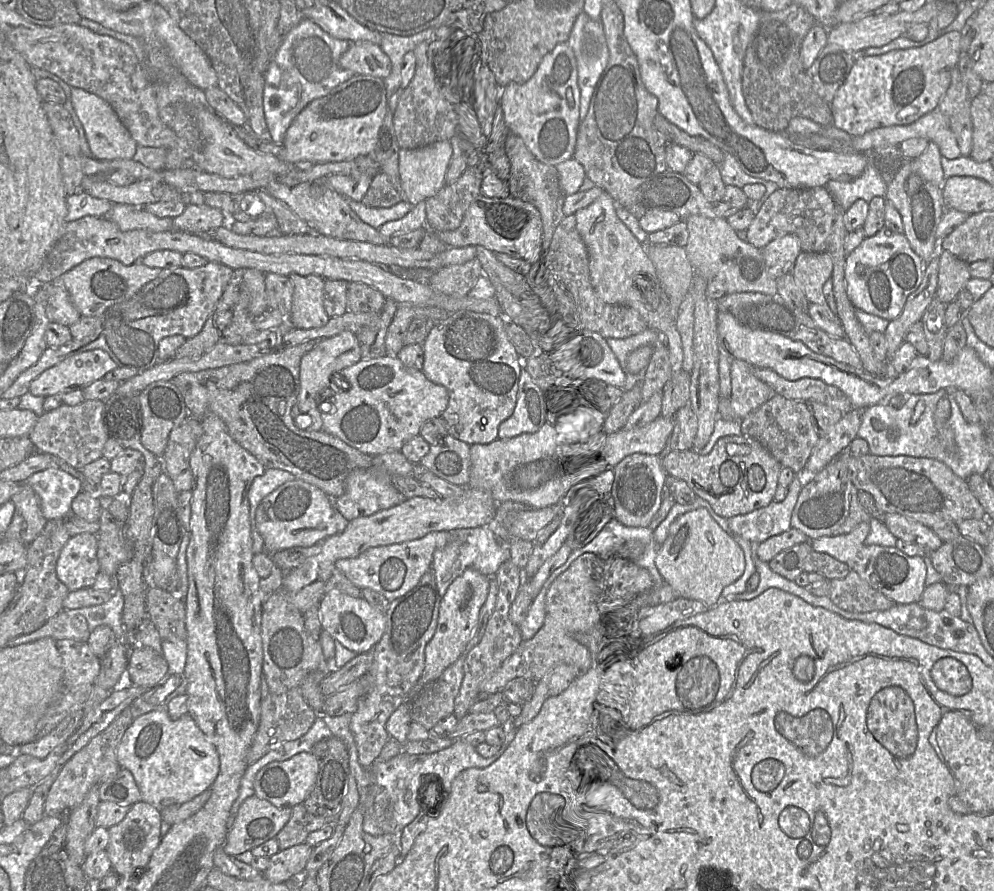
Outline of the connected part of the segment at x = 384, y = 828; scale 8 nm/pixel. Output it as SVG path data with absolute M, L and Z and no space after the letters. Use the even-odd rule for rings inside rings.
M323 715L323 717L333 736L342 740L347 746L350 755L349 776L355 777L359 790L359 804L363 813L363 830L373 836L398 835L406 825L417 817L421 809L426 807L425 799L431 801L430 795L432 793L436 794L440 790L442 797L447 796L453 780L462 771L468 768L487 767L505 751L504 747L500 747L495 755L486 758L479 755L475 747L466 743L465 740L458 740L448 748L430 754L409 754L403 750L392 759L377 765L372 764L369 770L365 770L359 763L356 743L350 727L351 715ZM431 784L433 785L432 793L426 791Z

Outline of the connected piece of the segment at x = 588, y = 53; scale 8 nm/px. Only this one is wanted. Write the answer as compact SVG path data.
M581 12L567 43L573 49L577 61L580 89L579 119L582 121L589 110L594 88L609 61L609 48L601 20L593 20Z

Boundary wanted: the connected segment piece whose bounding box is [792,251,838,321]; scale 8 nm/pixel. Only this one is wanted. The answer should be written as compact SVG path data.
M802 251L796 259L792 274L809 303L820 305L831 320L838 321L838 316L831 311L823 294L823 285L831 278L832 271L833 261L827 252Z

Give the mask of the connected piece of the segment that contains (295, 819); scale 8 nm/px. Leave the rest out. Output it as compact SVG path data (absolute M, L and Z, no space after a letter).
M303 804L292 807L292 815L276 838L280 850L306 842L307 836L321 829L331 819L309 813Z

